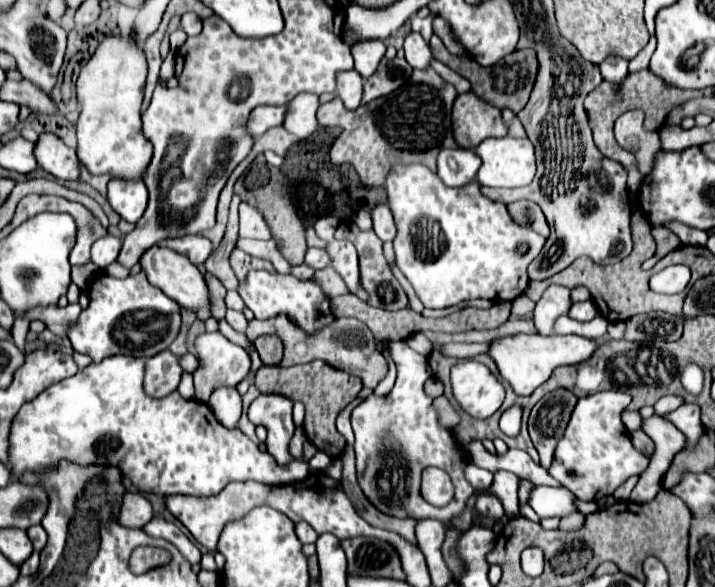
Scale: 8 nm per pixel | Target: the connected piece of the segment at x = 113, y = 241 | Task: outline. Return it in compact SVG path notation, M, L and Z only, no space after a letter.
M105 235L105 237L101 237L101 239L97 239L93 243L91 259L99 267L105 267L105 265L109 265L109 263L113 263L117 259L119 251L121 251L121 239L113 237L113 235Z

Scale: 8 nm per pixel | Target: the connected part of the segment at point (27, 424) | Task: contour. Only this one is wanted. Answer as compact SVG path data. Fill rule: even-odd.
M113 355L107 357L101 363L91 363L85 369L81 369L79 373L75 373L73 377L67 377L55 385L51 385L49 389L45 389L41 395L37 395L33 401L25 403L17 417L13 419L11 431L9 431L9 463L7 469L11 473L11 481L17 479L23 471L45 471L45 469L55 469L61 461L71 461L77 465L101 465L101 467L119 467L123 477L129 477L131 483L139 489L139 491L147 491L147 493L155 493L155 495L175 495L175 493L183 493L183 495L215 495L219 493L227 483L231 481L247 481L255 480L260 483L271 483L271 485L285 485L285 483L293 483L293 481L301 481L311 473L315 472L308 463L301 463L297 459L293 459L289 465L277 465L277 461L271 457L267 451L259 451L257 445L243 435L239 429L225 429L223 425L217 425L217 419L213 417L213 413L208 405L201 405L195 399L183 399L181 395L169 395L169 397L149 397L143 391L143 359L135 359L131 355Z

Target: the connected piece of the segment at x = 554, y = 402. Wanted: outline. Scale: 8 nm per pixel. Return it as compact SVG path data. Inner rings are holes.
M555 389L541 397L529 417L529 435L539 451L541 465L549 469L557 441L563 437L577 397L567 389Z

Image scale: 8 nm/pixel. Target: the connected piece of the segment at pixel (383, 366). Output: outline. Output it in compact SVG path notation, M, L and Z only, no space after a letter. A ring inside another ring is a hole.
M335 317L333 325L321 329L309 337L305 331L291 325L291 331L279 335L285 345L285 355L277 365L295 365L295 363L309 363L313 359L321 359L327 365L341 369L345 373L353 373L363 379L363 385L377 385L387 375L387 361L381 353L375 351L375 339L365 323L351 317Z

